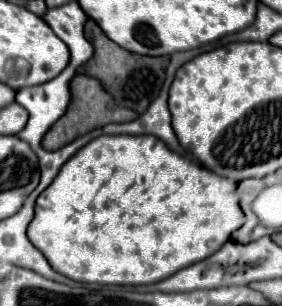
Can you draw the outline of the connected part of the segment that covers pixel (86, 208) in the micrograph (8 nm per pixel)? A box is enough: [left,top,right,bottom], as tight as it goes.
[28,134,244,286]

